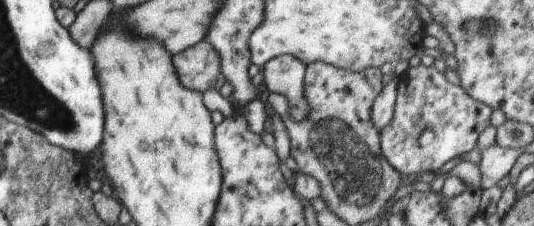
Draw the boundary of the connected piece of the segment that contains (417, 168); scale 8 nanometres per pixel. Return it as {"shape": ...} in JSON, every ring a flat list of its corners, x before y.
{"shape":[[420,64,408,68,398,77,392,117,382,129,382,154,396,171,404,175,425,171,440,172,446,162,474,149,476,137,488,125,490,113,492,111,488,104,472,99,460,85,448,82,433,66]]}

